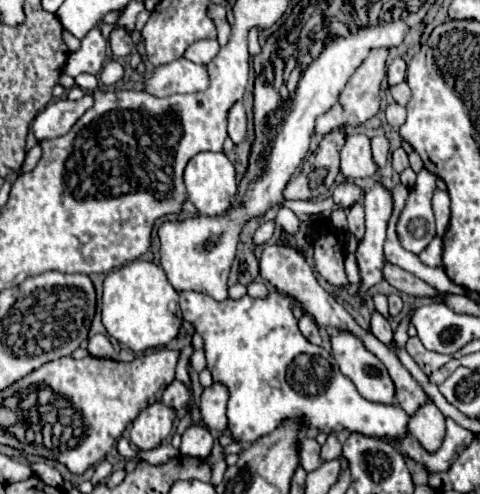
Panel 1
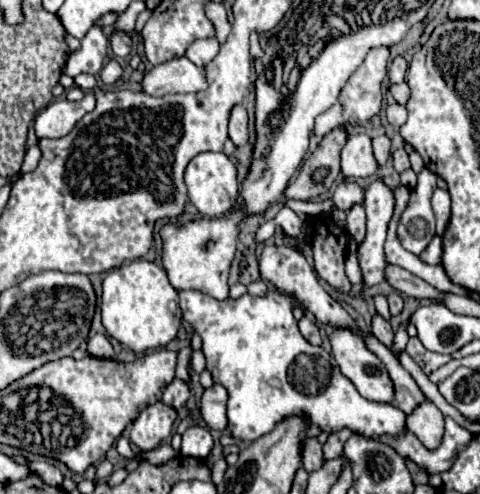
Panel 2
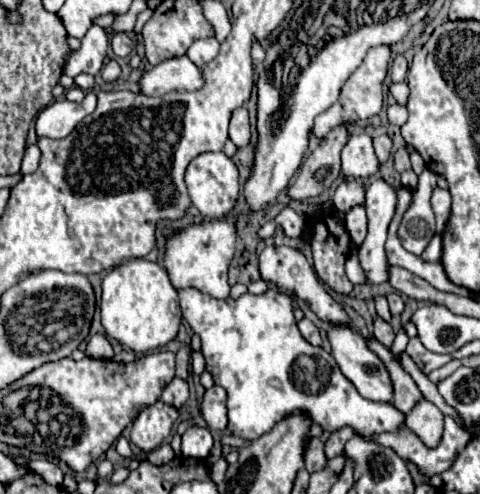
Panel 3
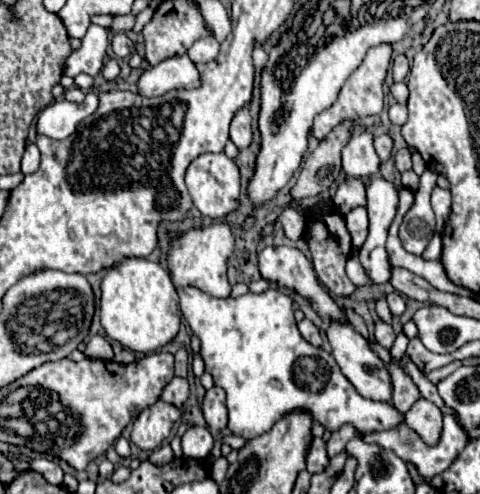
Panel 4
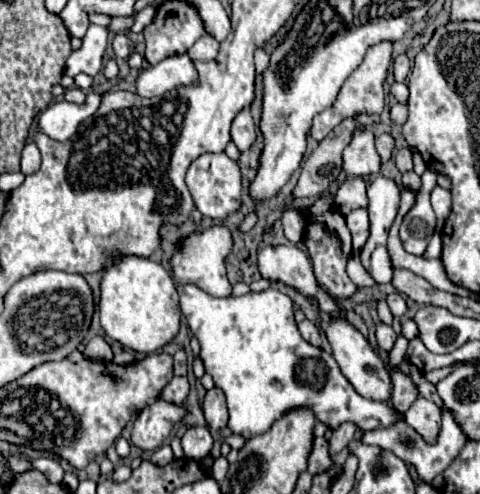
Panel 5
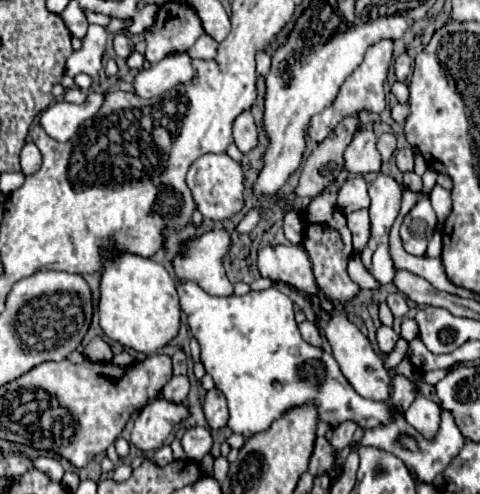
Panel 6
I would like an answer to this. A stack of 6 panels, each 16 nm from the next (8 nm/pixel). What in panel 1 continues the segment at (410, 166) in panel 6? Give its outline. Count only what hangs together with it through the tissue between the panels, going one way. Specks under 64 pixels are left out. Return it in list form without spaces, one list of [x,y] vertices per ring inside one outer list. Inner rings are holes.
[[[398,148],[398,150],[392,152],[392,166],[394,166],[396,172],[402,172],[402,170],[406,170],[410,166],[408,154],[404,152],[404,148]]]

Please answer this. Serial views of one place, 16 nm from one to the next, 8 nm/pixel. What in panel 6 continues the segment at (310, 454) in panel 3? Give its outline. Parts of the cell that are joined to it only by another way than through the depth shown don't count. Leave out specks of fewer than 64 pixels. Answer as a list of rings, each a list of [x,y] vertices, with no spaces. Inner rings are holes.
[[[320,436],[316,440],[316,446],[314,446],[314,452],[312,452],[312,458],[310,458],[308,472],[312,472],[312,476],[322,476],[322,474],[332,472],[334,468],[338,468],[336,452],[332,452],[330,440],[326,436]]]

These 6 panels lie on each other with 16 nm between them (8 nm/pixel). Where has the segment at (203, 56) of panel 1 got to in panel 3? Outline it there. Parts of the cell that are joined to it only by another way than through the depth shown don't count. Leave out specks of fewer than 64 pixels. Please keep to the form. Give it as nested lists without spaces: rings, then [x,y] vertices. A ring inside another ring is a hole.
[[[200,38],[200,40],[196,40],[196,42],[188,48],[186,54],[190,56],[190,60],[192,60],[194,64],[206,64],[206,62],[210,62],[212,58],[216,58],[218,48],[220,48],[220,44],[218,44],[216,38]]]

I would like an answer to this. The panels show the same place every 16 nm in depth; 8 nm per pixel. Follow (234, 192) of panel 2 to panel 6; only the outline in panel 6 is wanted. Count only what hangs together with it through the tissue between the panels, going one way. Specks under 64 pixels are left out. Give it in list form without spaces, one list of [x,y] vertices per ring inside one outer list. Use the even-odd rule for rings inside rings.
[[[204,154],[200,156],[188,170],[186,184],[190,186],[194,200],[198,204],[198,210],[204,218],[210,218],[214,222],[224,222],[242,212],[244,208],[244,170],[238,162],[234,162],[228,154]]]

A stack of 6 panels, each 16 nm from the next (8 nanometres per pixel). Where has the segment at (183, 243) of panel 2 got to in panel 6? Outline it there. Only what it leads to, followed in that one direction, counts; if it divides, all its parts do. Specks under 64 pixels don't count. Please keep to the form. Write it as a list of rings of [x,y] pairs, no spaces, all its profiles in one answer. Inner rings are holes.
[[[212,230],[192,240],[184,258],[174,260],[180,282],[192,280],[212,296],[230,296],[234,286],[222,268],[222,256],[228,252],[228,246],[230,236],[226,230]]]

